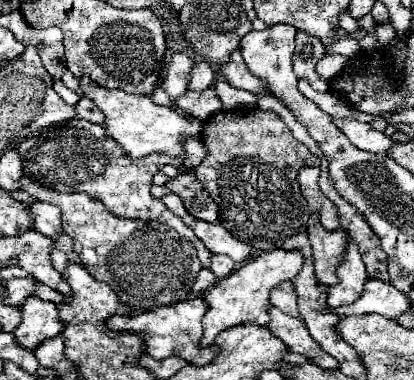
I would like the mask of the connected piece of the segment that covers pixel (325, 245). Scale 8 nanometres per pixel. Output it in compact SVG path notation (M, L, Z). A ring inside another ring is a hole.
M314 213L308 223L308 237L312 243L314 269L316 269L318 283L334 285L336 283L336 265L340 265L340 257L344 255L344 245L348 245L346 231L344 229L326 231L320 225L318 215Z

